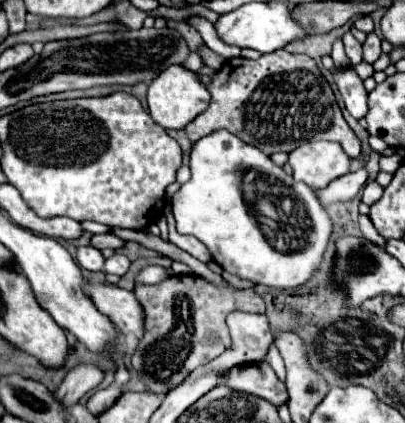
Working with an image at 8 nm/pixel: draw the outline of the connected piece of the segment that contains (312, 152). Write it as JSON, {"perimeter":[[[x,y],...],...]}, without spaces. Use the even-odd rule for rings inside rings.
{"perimeter":[[[313,141],[289,153],[295,181],[303,181],[313,189],[325,187],[329,181],[349,173],[351,157],[335,141]]]}

